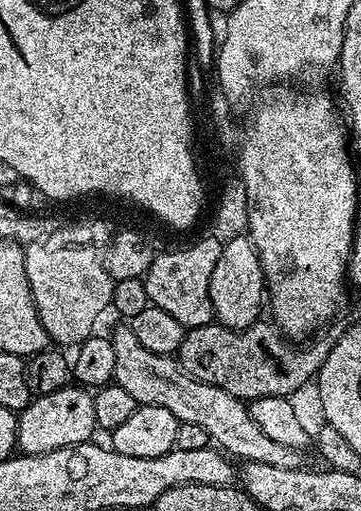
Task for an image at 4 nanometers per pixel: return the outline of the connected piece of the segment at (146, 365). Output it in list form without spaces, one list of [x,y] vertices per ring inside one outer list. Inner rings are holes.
[[[131,327],[116,328],[110,332],[110,339],[114,346],[114,383],[122,386],[134,399],[137,405],[163,406],[178,418],[181,424],[202,426],[206,430],[209,441],[217,449],[223,450],[229,457],[240,462],[266,462],[269,466],[279,466],[285,470],[305,467],[305,453],[299,448],[282,446],[273,442],[254,422],[248,413],[248,404],[234,398],[234,394],[226,394],[218,386],[210,386],[206,382],[187,376],[184,369],[171,356],[154,354],[134,338]]]

